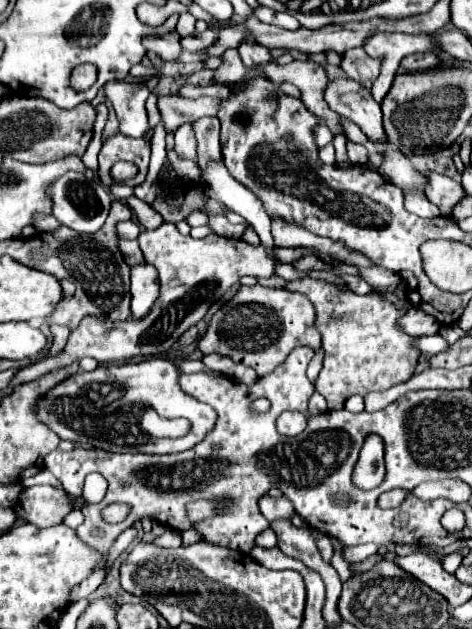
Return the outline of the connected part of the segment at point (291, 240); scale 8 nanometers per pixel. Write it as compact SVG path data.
M272 219L272 237L280 247L314 247L336 259L346 259L358 267L374 267L368 259L364 259L364 255L358 255L356 251L346 251L342 243L332 243L332 239L322 239L312 231L306 231L306 227L298 227L298 223Z

